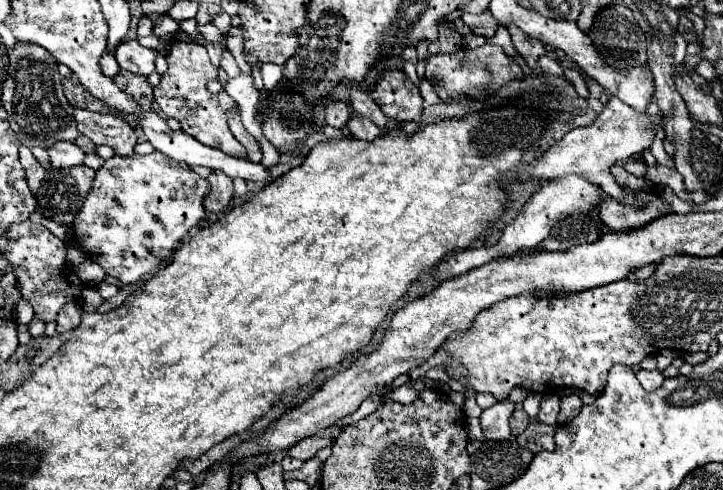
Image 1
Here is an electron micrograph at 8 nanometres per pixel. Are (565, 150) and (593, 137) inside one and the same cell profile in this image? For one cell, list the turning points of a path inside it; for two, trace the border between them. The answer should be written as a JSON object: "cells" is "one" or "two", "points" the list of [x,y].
{"cells":"one","points":[[580,149]]}

